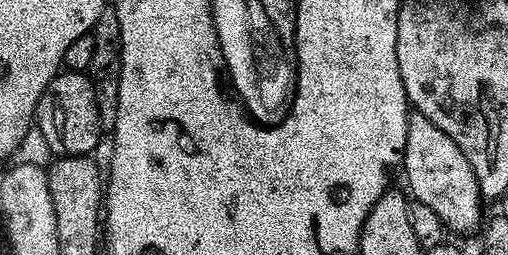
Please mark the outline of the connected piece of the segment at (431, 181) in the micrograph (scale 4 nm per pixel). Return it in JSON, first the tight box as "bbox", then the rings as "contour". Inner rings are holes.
{"bbox":[402,112,482,234],"contour":[[[413,112],[408,119],[402,173],[403,169],[408,176],[407,192],[415,200],[426,203],[426,207],[431,207],[449,234],[472,233],[479,227],[482,198],[478,179],[474,179],[474,167],[470,167],[466,155],[458,151],[458,143],[454,143],[442,127],[434,127],[434,123],[421,113]]]}

